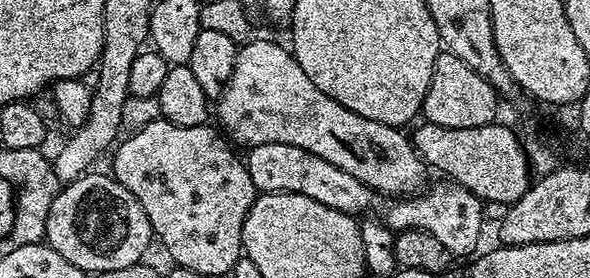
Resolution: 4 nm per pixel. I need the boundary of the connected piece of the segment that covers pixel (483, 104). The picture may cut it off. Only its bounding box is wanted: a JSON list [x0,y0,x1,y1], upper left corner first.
[421,52,500,129]

